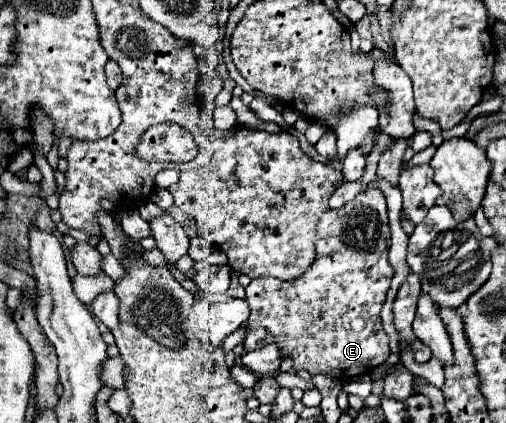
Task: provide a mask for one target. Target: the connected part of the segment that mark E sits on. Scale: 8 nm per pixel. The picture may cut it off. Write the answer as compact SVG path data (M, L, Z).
M369 185L365 193L357 195L341 209L323 213L317 223L317 257L299 279L281 281L275 277L259 277L253 279L245 289L245 301L251 307L251 317L245 323L247 335L243 347L259 349L263 345L275 343L281 351L281 359L289 359L293 363L293 371L303 369L311 375L321 373L339 381L371 373L377 365L385 363L391 355L391 349L379 313L383 309L393 277L393 267L387 261L387 253L391 247L389 237L391 231L387 223L385 195L375 185Z

